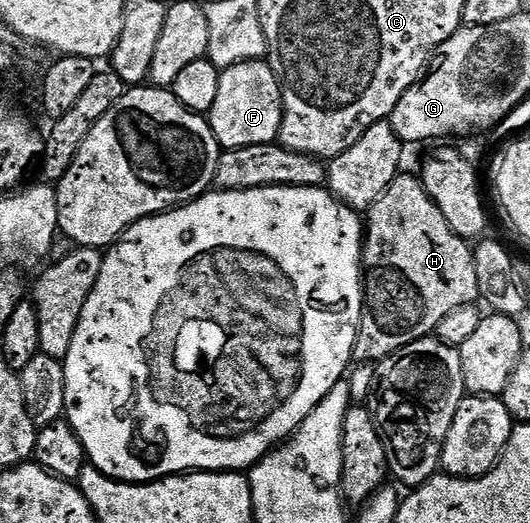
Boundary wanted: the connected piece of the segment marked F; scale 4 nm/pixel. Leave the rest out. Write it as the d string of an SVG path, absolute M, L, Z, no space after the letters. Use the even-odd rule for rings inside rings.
M265 59L245 60L231 68L221 69L220 90L216 94L216 102L208 113L210 128L223 149L240 146L256 146L272 144L278 140L278 132L282 128L282 81L279 73L266 65Z

